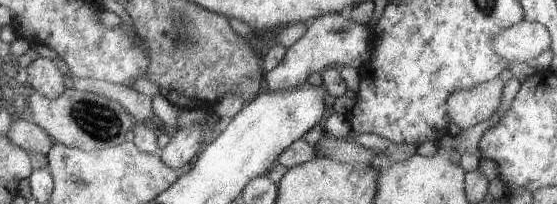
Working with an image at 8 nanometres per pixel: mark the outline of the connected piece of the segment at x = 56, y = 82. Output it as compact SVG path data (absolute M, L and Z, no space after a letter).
M41 56L27 67L31 88L50 99L56 99L65 90L64 76L54 60Z

